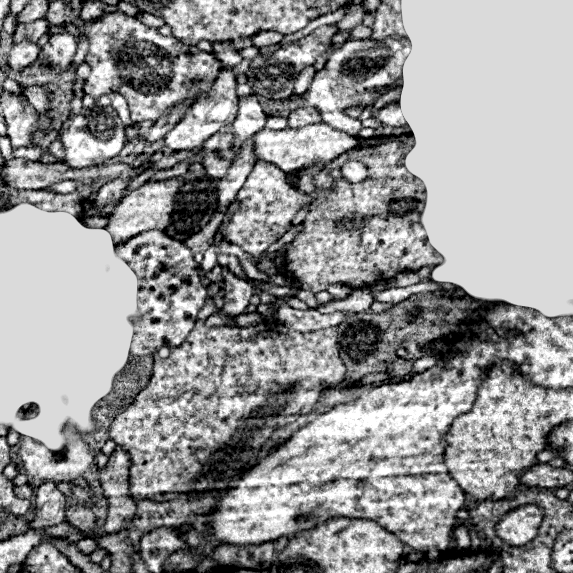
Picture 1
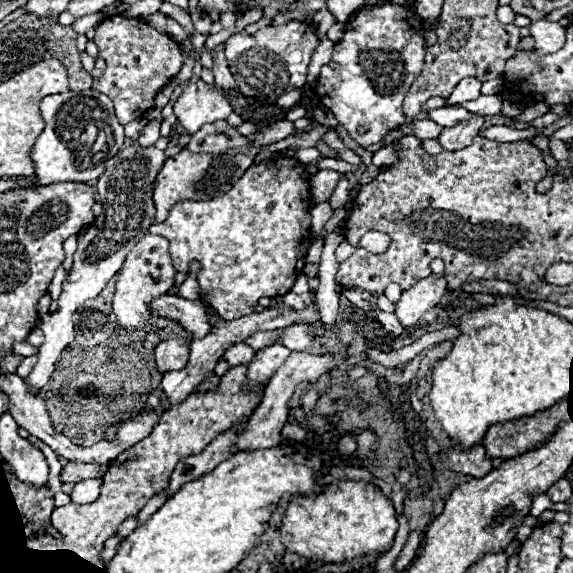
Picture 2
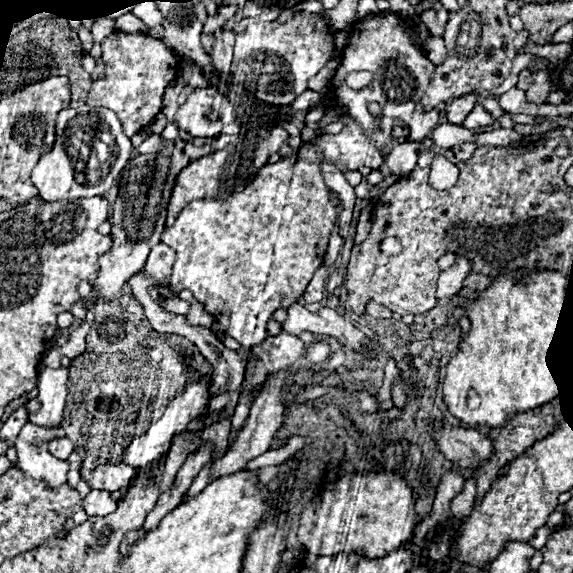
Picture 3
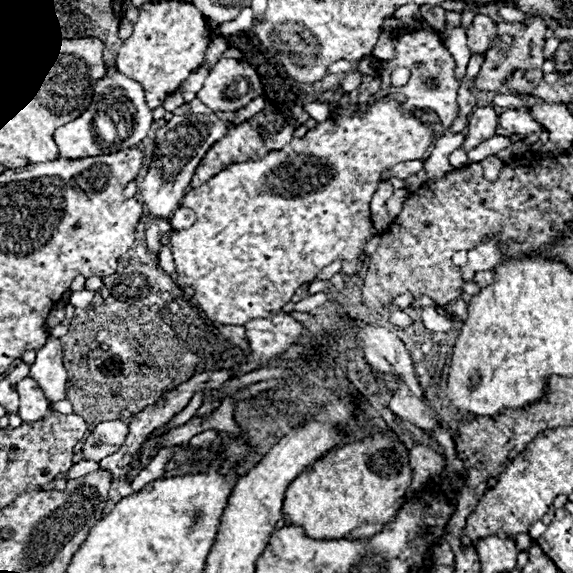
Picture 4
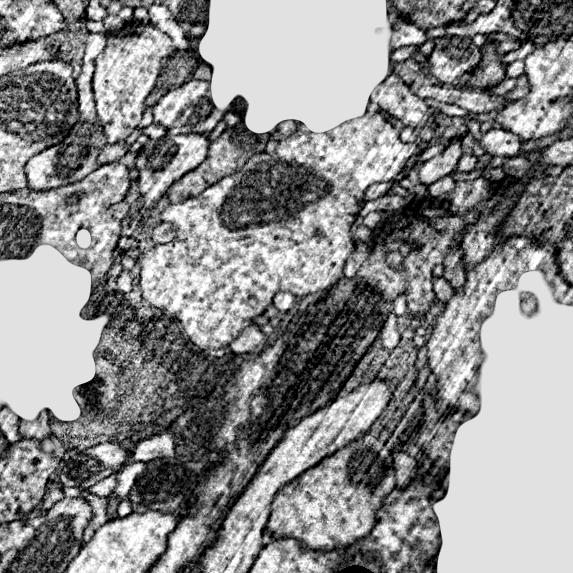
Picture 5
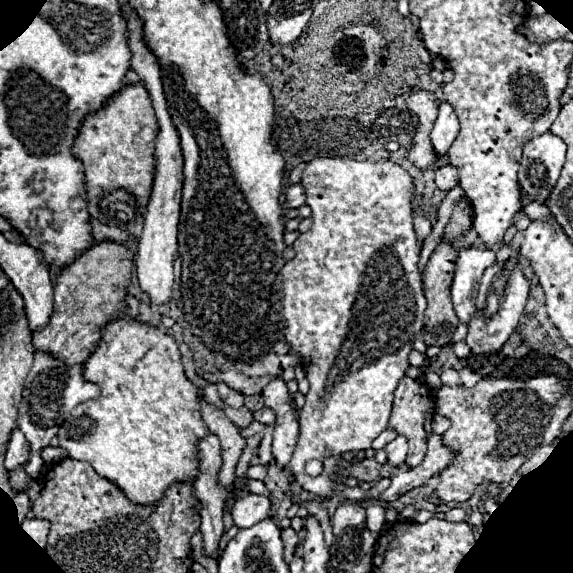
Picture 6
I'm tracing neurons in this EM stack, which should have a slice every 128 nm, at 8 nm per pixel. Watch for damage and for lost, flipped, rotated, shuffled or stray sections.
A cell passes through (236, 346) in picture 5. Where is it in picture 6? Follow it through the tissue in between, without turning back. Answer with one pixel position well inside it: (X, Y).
(295, 197)

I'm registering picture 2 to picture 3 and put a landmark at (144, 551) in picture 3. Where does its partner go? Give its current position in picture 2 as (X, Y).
(123, 539)

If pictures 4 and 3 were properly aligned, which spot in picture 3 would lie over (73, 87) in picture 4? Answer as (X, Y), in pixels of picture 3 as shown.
(41, 130)

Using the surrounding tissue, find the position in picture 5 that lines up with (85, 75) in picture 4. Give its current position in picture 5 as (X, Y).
(57, 101)

